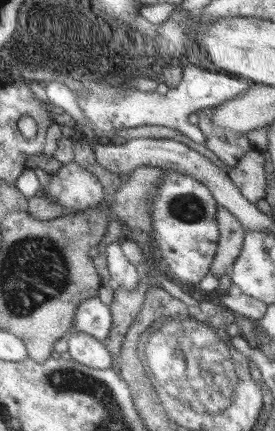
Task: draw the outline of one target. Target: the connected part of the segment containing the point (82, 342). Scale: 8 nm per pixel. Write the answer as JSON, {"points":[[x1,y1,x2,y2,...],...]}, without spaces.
{"points":[[81,331,71,333,67,341,69,355,73,360,92,368,111,368,113,357,104,342,87,335,87,333,81,333]]}

